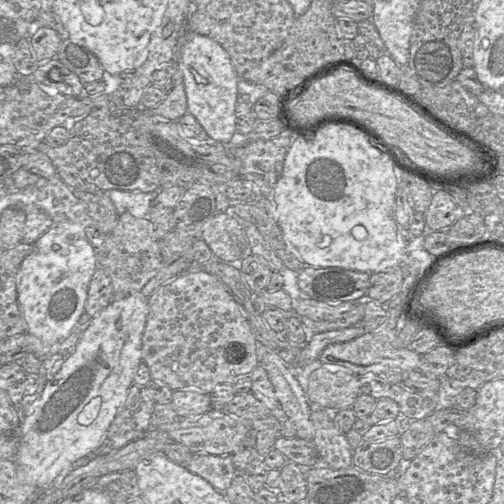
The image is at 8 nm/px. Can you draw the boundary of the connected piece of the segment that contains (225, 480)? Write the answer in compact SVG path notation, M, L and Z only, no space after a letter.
M193 454L186 468L222 493L229 488L238 472L232 455Z

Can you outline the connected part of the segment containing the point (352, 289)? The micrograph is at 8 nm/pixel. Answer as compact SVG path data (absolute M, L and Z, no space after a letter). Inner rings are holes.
M304 266L298 273L298 286L307 298L328 304L363 301L371 277L370 272Z

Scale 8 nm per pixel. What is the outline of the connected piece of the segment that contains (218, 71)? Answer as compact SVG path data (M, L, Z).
M186 31L184 42L179 48L178 66L183 75L188 113L196 118L213 142L229 143L237 133L239 81L229 54L215 40Z

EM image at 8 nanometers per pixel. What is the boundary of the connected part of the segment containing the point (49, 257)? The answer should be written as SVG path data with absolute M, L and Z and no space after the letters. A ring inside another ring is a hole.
M53 223L31 245L17 272L17 301L26 331L45 345L68 337L85 311L89 283L97 267L96 249L87 240L80 224Z

